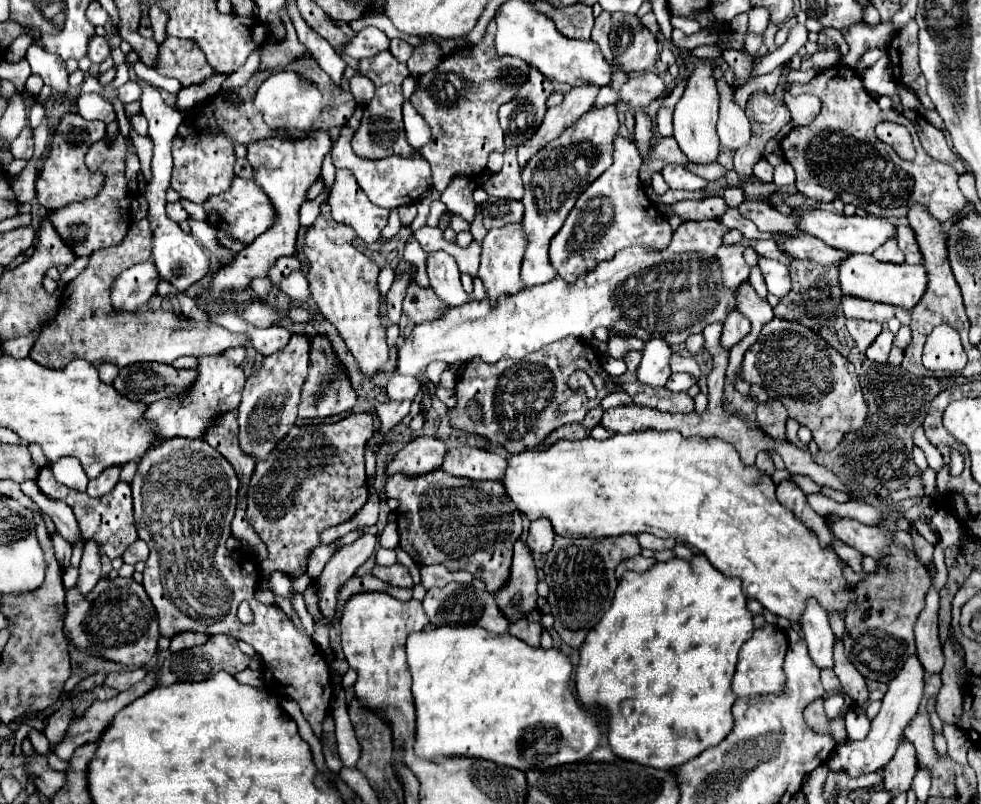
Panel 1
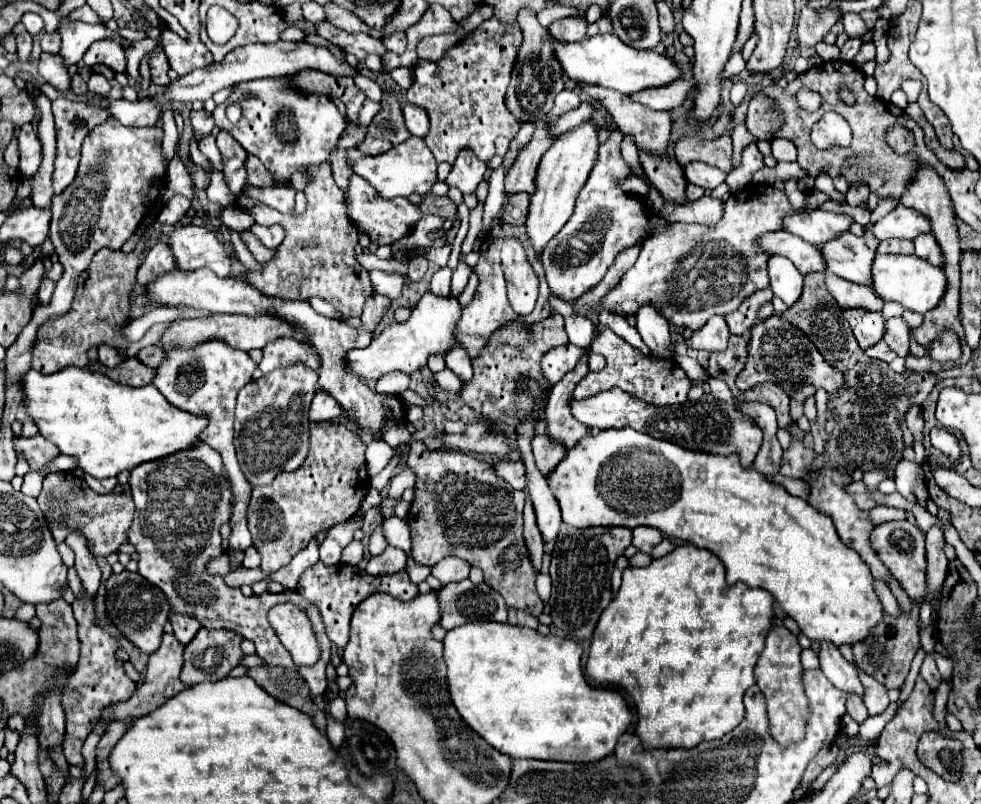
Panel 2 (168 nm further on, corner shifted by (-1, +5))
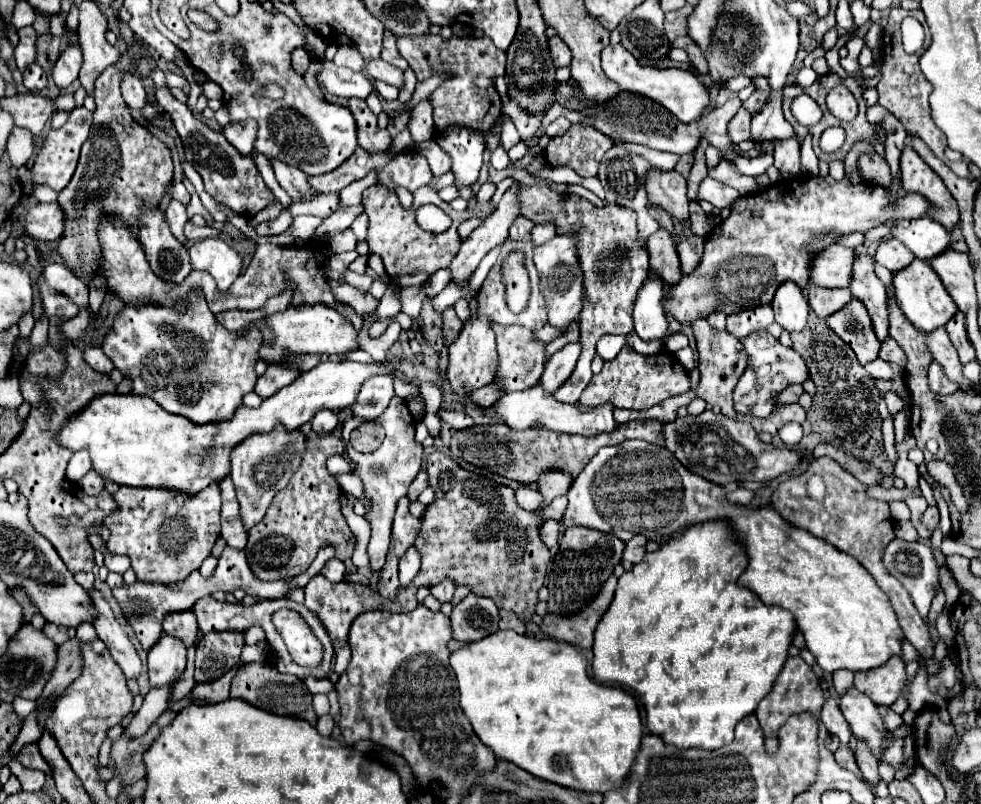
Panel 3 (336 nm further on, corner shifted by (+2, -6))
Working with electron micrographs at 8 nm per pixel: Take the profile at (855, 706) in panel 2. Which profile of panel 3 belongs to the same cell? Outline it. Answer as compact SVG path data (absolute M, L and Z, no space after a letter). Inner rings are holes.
M857 742L857 764L859 764L861 772L863 772L863 778L871 778L873 786L881 782L881 776L877 772L877 766L879 766L877 758L871 756L871 752L869 752L865 742Z

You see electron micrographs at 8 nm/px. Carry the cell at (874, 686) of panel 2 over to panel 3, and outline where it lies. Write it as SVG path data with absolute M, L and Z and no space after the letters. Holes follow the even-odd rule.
M879 706L879 712L883 712L883 720L885 720L885 724L887 724L889 730L897 730L899 726L903 726L903 718L899 714L895 714L891 708Z

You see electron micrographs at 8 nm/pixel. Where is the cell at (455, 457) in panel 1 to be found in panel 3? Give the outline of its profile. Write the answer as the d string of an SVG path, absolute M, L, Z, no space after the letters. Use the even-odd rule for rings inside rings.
M529 486L519 488L519 490L515 492L515 496L517 496L517 504L519 504L523 510L529 510L529 512L537 510L537 508L543 504L543 496L541 496L537 490L533 492L533 488L529 488Z

